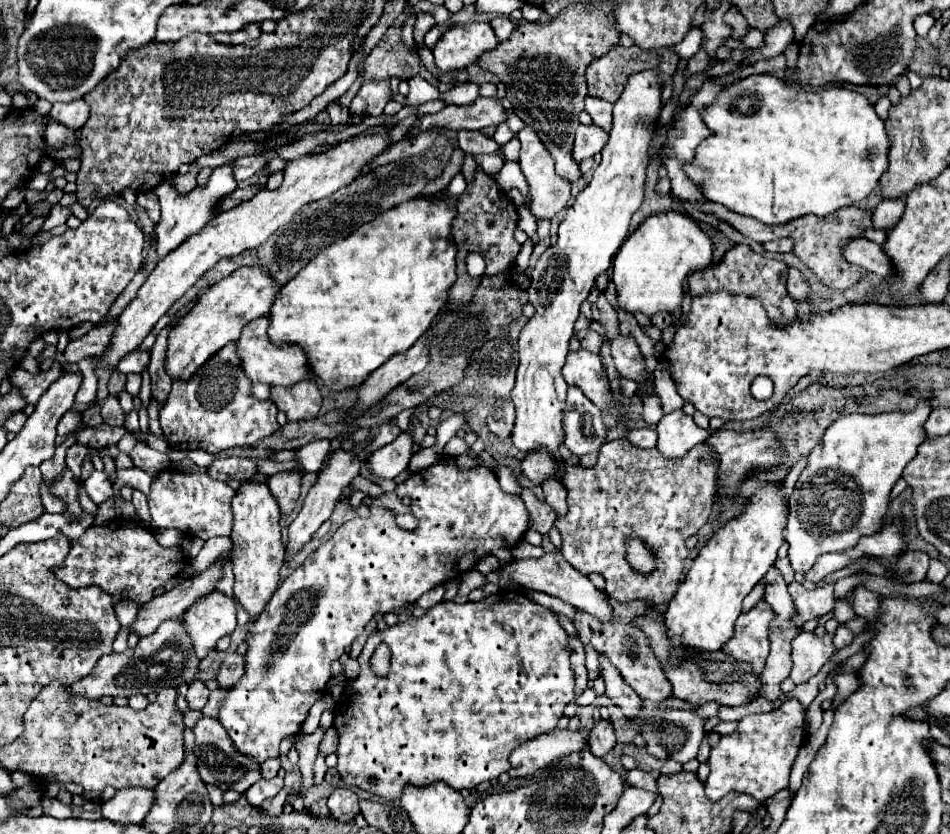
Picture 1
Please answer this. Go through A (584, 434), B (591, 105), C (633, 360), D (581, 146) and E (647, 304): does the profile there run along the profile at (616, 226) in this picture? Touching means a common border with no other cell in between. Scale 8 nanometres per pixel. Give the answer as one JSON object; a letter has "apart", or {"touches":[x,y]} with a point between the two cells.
{"A":{"touches":[563,414]},"B":{"touches":[611,119]},"C":"apart","D":{"touches":[605,143]},"E":{"touches":[619,247]}}

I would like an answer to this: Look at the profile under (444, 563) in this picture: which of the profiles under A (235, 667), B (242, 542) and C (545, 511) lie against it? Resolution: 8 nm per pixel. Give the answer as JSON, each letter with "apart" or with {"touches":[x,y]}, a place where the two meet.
{"A":{"touches":[241,675]},"B":{"touches":[268,602]},"C":{"touches":[526,509]}}

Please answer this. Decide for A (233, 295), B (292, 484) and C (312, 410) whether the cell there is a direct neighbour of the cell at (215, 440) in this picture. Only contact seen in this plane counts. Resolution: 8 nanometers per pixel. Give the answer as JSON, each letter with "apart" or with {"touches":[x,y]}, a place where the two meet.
{"A":{"touches":[203,363]},"B":"apart","C":{"touches":[274,403]}}

